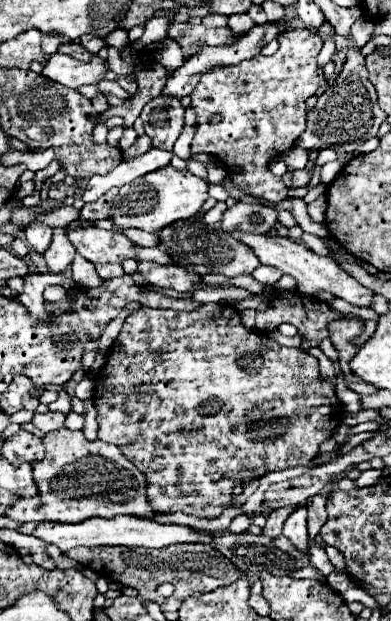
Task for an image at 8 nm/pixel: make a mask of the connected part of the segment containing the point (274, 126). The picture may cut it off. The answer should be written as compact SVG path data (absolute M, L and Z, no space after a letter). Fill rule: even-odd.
M291 29L279 35L279 49L271 57L257 55L235 67L217 67L205 73L191 93L197 111L197 133L191 153L209 153L229 169L231 181L245 193L277 203L287 197L287 189L279 177L269 171L269 161L291 149L305 131L305 101L319 87L317 55L323 39L311 29ZM219 113L223 119L217 127L209 127L209 117Z

